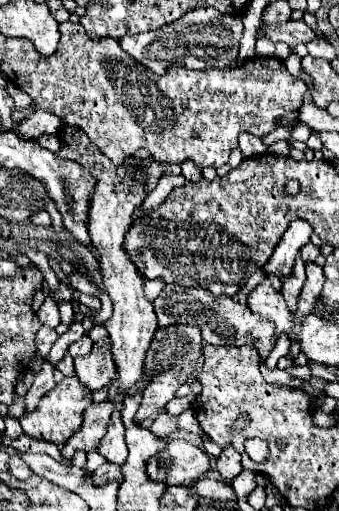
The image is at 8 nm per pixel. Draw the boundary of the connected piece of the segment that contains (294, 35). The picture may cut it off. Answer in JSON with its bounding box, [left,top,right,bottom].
[258,21,318,49]

